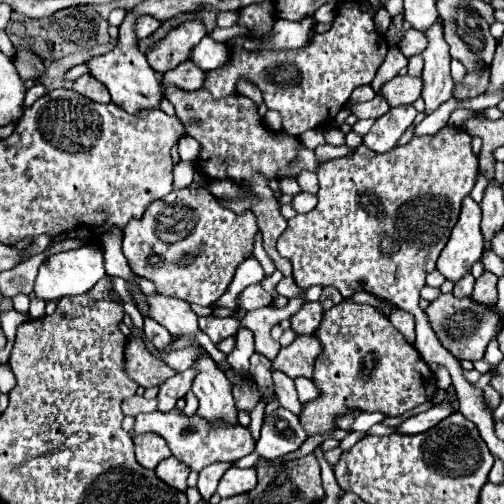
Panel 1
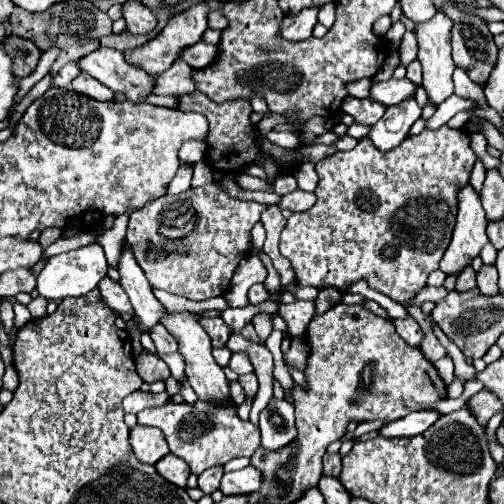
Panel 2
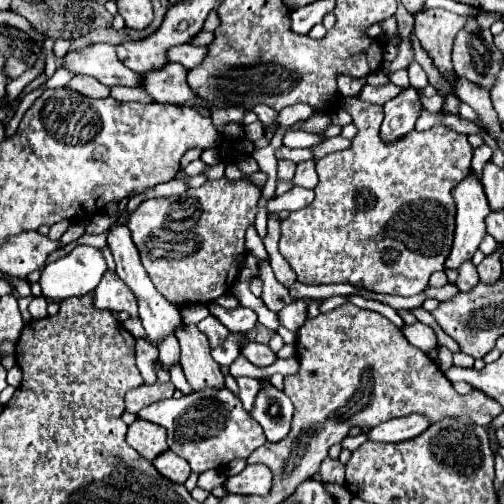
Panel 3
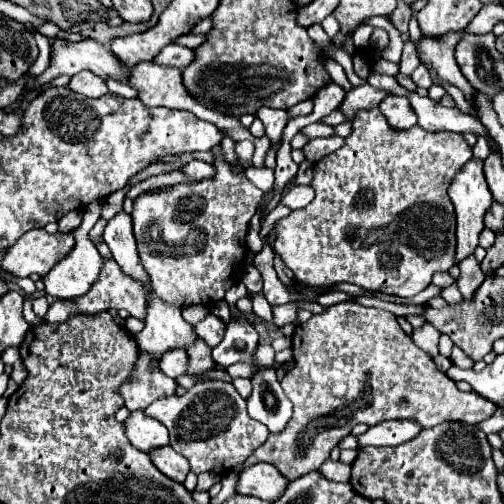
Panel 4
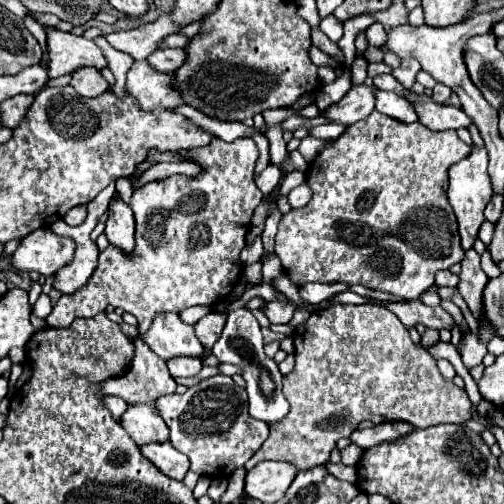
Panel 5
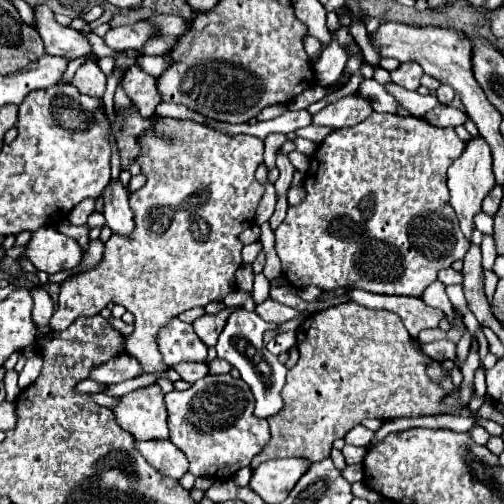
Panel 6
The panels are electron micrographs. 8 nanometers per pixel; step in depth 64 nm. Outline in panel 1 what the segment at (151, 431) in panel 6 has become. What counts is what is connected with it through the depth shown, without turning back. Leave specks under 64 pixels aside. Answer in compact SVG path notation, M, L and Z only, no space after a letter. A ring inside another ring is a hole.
M152 432L134 436L134 448L136 448L136 460L144 468L150 468L150 470L154 470L158 466L158 462L162 462L164 458L172 456L166 440Z

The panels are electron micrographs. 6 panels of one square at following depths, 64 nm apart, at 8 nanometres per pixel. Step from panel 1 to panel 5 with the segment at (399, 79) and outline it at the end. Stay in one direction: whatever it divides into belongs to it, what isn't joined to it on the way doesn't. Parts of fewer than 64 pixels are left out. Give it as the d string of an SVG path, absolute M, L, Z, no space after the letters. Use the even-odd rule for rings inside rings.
M362 84L362 86L350 88L350 92L338 104L332 104L330 108L326 108L322 116L336 124L350 126L370 116L372 110L374 110L374 96Z

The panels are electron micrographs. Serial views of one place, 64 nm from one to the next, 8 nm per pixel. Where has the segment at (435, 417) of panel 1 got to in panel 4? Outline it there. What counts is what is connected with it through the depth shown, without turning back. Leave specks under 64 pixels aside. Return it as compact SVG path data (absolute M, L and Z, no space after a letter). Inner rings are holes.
M388 420L388 422L380 422L376 426L370 426L364 434L358 436L358 444L362 448L364 446L396 446L406 440L412 440L420 430L422 430L420 424L412 424L412 420Z

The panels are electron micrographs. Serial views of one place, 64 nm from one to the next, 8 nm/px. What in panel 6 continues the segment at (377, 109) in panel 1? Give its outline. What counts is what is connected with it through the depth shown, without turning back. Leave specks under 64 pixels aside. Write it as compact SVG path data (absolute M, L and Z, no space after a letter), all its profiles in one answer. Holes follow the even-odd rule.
M372 112L364 122L350 126L350 128L340 128L330 132L324 142L318 144L316 154L310 158L310 170L304 178L304 190L306 198L298 206L290 206L284 222L276 228L276 252L282 262L282 274L288 280L292 288L306 288L306 286L318 286L322 292L334 292L340 288L348 288L352 280L360 278L360 286L366 292L374 294L396 294L396 296L422 296L422 292L436 280L438 272L442 268L450 268L454 260L462 260L464 254L470 248L470 242L460 230L460 222L456 218L454 208L450 206L450 194L446 186L446 170L450 164L464 152L464 142L456 136L454 128L436 128L430 122L414 116L398 116L398 114L378 114Z

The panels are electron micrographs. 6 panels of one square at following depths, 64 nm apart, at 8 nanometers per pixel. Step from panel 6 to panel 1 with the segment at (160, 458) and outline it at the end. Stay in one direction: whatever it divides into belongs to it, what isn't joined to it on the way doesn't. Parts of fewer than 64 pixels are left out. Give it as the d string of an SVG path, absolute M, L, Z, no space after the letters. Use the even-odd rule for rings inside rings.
M170 456L168 460L162 460L156 466L156 476L160 480L164 480L166 484L170 484L172 488L182 490L182 492L188 488L188 484L186 484L188 474L190 474L190 468L186 464L182 464L180 460L176 460L174 456Z

